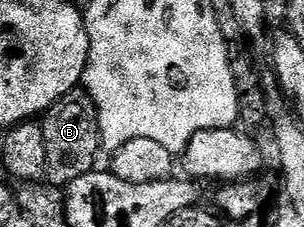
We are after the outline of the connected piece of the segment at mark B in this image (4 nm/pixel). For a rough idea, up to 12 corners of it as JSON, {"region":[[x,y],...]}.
{"region":[[77,89],[42,116],[46,179],[59,189],[102,155],[96,106]]}

